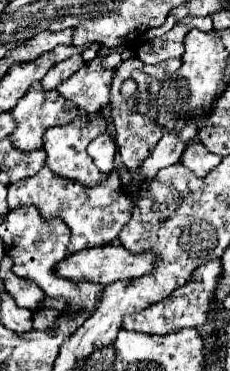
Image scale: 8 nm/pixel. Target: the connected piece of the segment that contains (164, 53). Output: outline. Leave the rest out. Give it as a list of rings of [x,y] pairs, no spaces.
[[[200,16],[200,18],[184,18],[180,20],[170,32],[166,32],[160,38],[148,40],[138,48],[138,58],[144,64],[160,64],[170,58],[180,58],[184,52],[184,36],[192,30],[200,28],[204,32],[212,30],[212,18]]]

